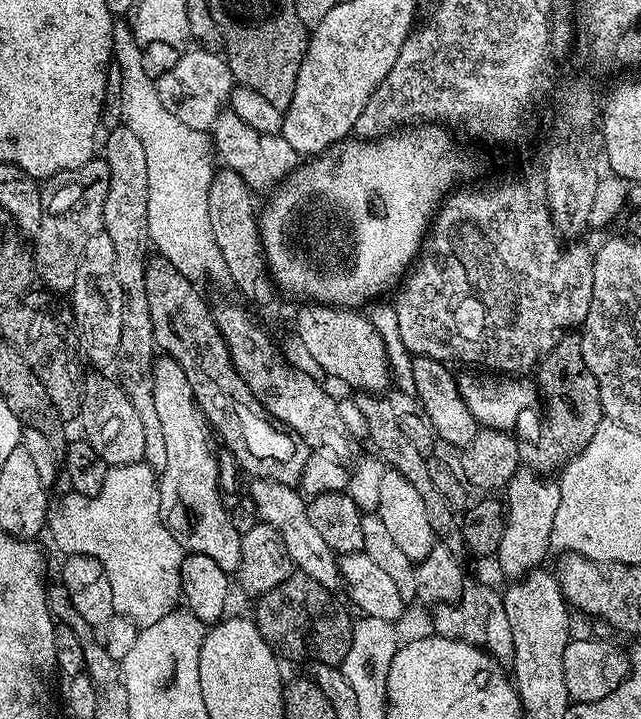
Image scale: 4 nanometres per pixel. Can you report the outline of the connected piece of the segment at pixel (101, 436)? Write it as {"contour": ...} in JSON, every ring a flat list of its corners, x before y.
{"contour":[[91,374,84,377,84,397,82,398,81,410,78,417,78,425,82,431,83,439,87,440,94,450,103,458,109,466,119,464,139,464,143,461,146,450,146,434,142,430,142,418,138,418,134,406,130,406,130,398,125,394,123,387,115,379,107,380,107,375]]}

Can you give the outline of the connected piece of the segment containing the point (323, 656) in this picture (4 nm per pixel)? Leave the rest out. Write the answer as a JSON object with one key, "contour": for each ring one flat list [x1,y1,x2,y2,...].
{"contour":[[293,571,286,582,274,586,274,590,255,601,255,626,277,657,285,661,308,660,312,664,338,666,350,650,354,620,332,596,335,596,333,589,314,582,305,572]]}

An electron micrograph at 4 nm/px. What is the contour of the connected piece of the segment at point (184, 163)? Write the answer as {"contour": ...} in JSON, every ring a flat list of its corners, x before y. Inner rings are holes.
{"contour":[[113,23,112,55,122,82,120,118,123,127,134,130,146,149,150,187,147,230,151,245,188,280,201,282,208,278,222,288,229,287,232,278,210,223,209,188,216,170,212,166,214,144,211,137,186,126,162,105,155,79,148,76,142,66,142,45,134,38,131,23]]}

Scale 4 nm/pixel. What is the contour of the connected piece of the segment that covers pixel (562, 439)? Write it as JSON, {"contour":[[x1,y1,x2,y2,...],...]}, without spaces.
{"contour":[[565,335,539,365,539,372,542,404,544,400,548,407,548,429,540,436,540,449,530,468,537,474,556,474,587,446,600,421,605,419,602,394,598,394,598,378,590,374,590,366,586,366,586,358,582,358,579,335]]}

